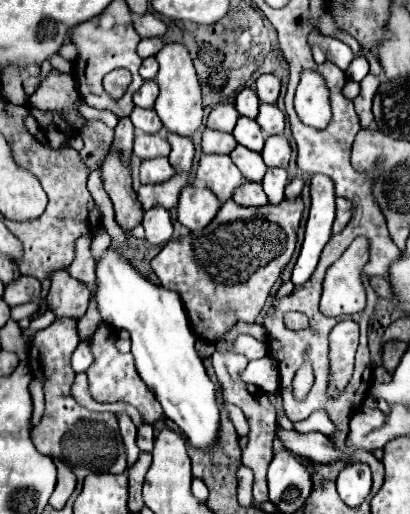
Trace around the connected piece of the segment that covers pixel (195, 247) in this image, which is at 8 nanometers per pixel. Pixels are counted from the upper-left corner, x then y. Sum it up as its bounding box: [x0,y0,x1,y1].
[150,198,302,342]

